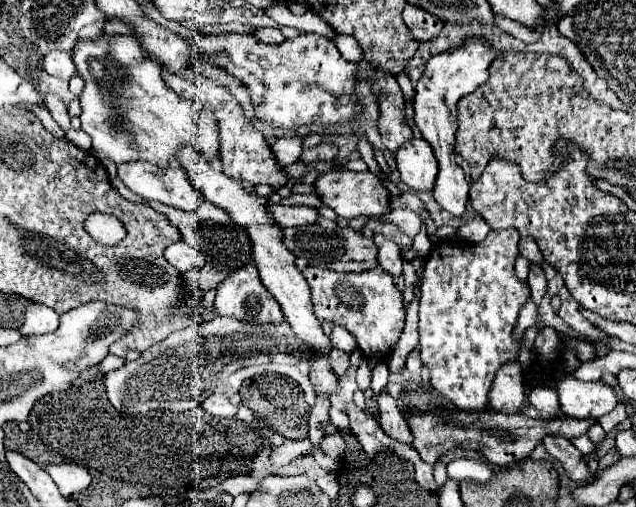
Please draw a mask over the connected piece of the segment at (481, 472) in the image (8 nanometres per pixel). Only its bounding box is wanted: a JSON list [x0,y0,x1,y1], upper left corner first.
[446,459,492,483]

